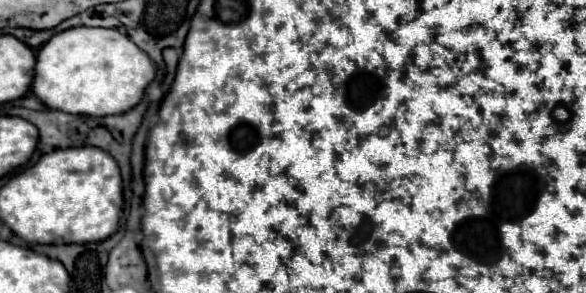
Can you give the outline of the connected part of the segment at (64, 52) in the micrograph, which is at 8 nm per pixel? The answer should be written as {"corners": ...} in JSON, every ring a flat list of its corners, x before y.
{"corners":[[79,26,55,34,39,48,37,78,31,92,51,110,81,116,111,116,137,106,153,78,155,64,125,32]]}

